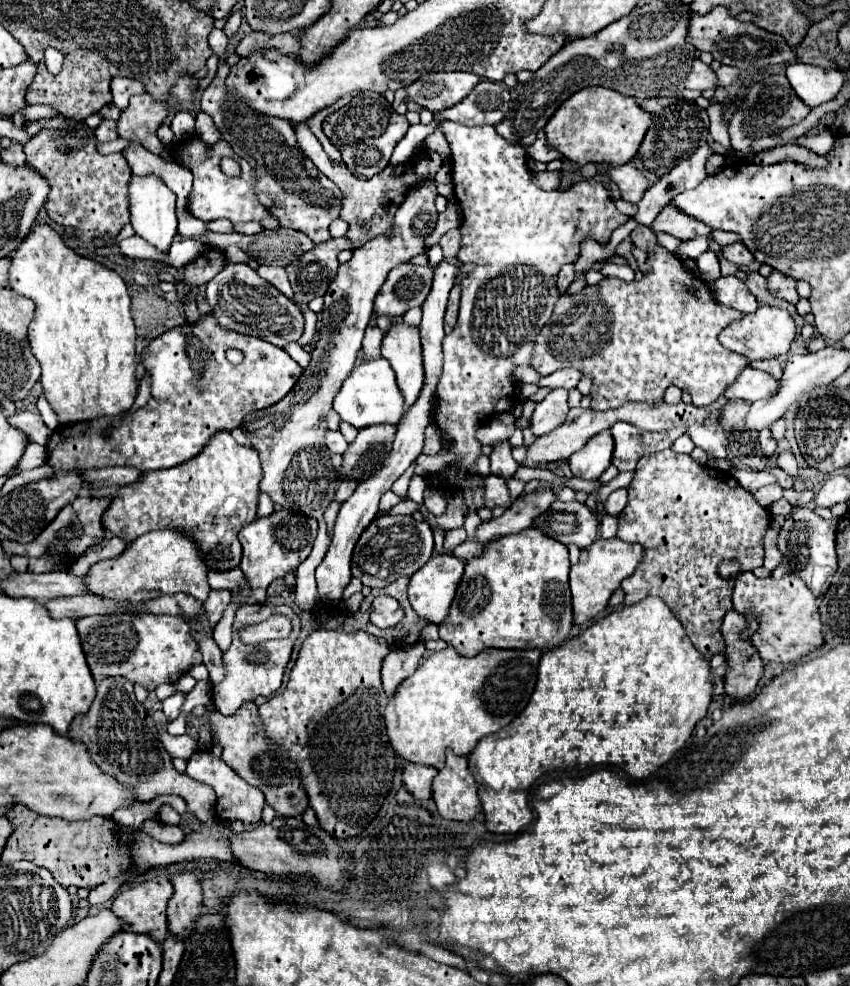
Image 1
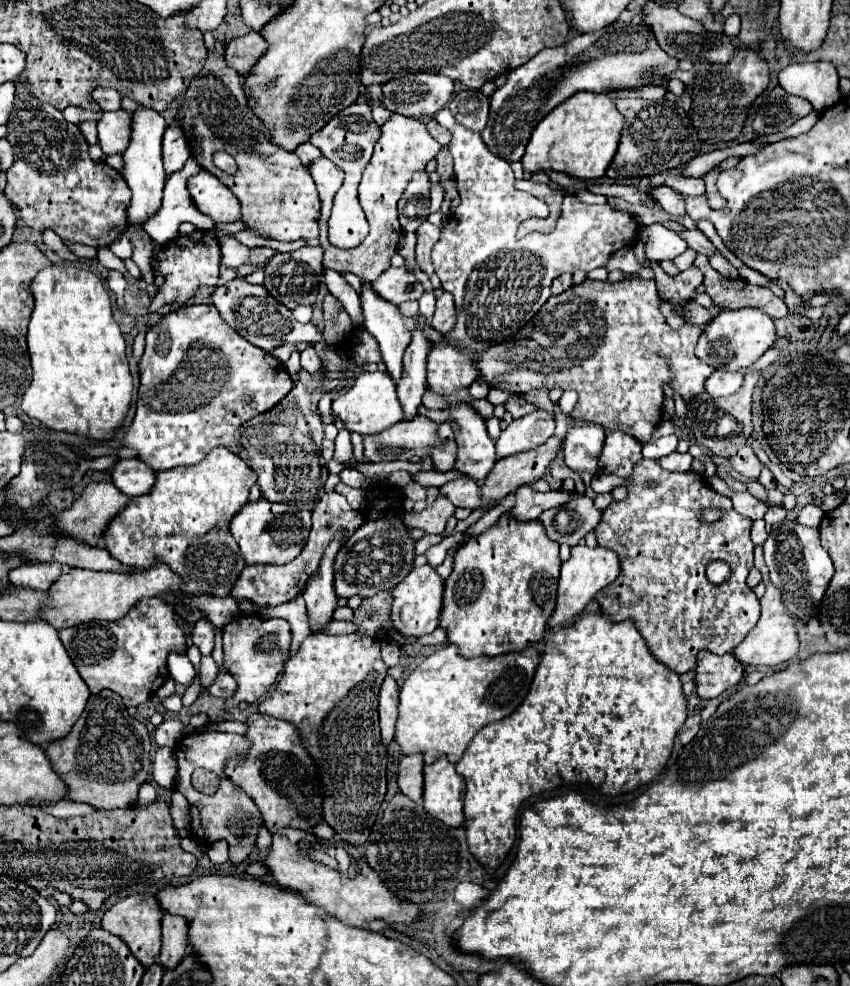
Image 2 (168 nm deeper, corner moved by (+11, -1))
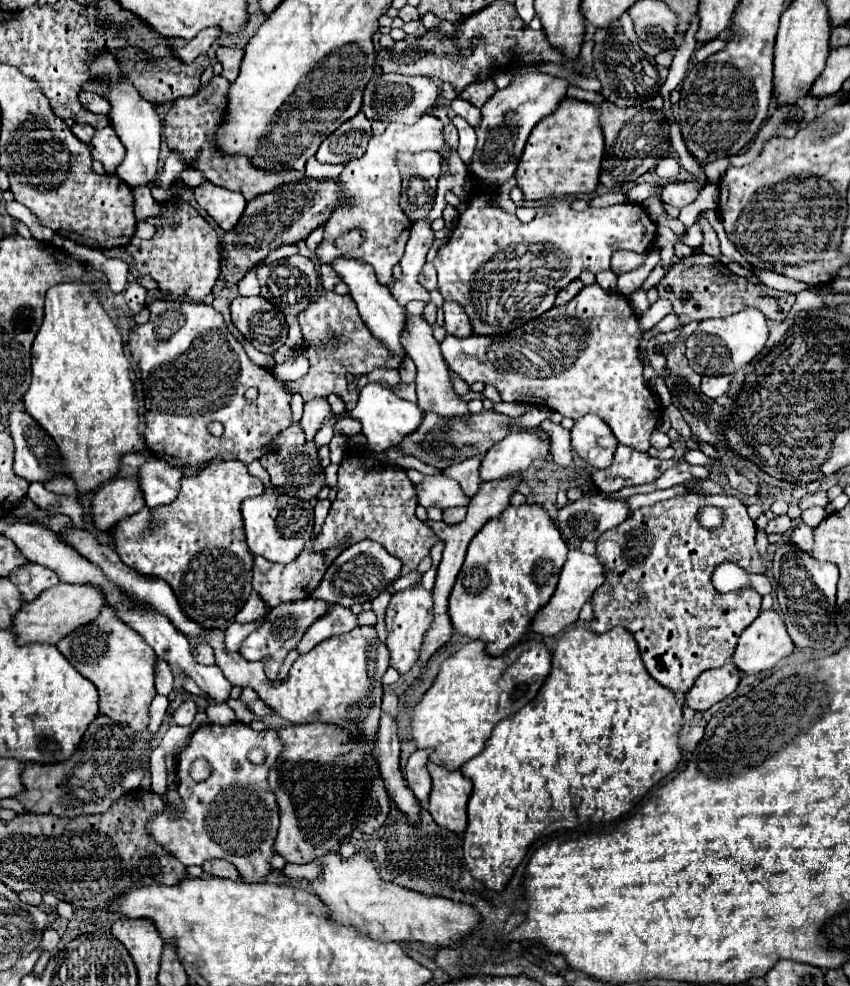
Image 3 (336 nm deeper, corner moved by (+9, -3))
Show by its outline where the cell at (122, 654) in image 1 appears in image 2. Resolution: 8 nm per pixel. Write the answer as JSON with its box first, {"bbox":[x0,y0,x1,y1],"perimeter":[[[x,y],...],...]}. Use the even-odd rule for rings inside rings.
{"bbox":[59,597,185,707],"perimeter":[[[143,597],[119,621],[93,621],[77,627],[61,629],[59,637],[67,649],[73,665],[77,667],[91,693],[111,689],[121,695],[125,707],[145,703],[169,677],[167,655],[169,651],[185,653],[185,633],[177,623],[171,605],[159,597]]]}

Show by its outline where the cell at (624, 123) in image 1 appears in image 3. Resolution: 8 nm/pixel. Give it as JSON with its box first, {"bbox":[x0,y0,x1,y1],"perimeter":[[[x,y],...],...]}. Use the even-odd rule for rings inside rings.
{"bbox":[515,99,605,201],"perimeter":[[[563,99],[563,105],[533,129],[531,139],[523,151],[519,167],[515,171],[517,185],[523,191],[523,199],[539,201],[559,195],[593,193],[599,185],[601,159],[605,151],[605,135],[599,123],[601,107],[587,101]]]}

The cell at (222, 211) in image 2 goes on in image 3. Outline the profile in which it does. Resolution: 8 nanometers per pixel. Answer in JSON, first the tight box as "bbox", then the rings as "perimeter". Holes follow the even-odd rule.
{"bbox":[195,181,247,231],"perimeter":[[[211,181],[195,187],[195,199],[223,231],[231,231],[237,225],[247,205],[243,195],[215,187]]]}

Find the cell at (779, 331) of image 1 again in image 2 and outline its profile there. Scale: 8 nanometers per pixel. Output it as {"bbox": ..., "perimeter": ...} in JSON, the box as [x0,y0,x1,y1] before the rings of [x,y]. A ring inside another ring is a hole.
{"bbox":[697,307,777,371],"perimeter":[[[753,307],[729,311],[723,309],[717,313],[703,329],[699,341],[697,341],[697,357],[705,361],[707,365],[713,365],[719,371],[739,371],[743,367],[751,367],[769,347],[773,347],[777,335],[773,319],[769,319],[765,313]]]}

